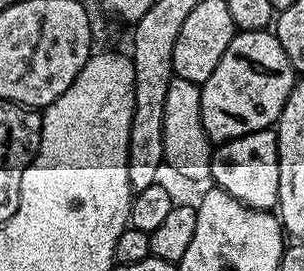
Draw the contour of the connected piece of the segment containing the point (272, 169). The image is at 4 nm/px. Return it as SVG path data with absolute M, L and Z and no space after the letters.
M274 128L256 130L217 145L210 158L210 180L249 208L277 209L280 194L277 131Z

